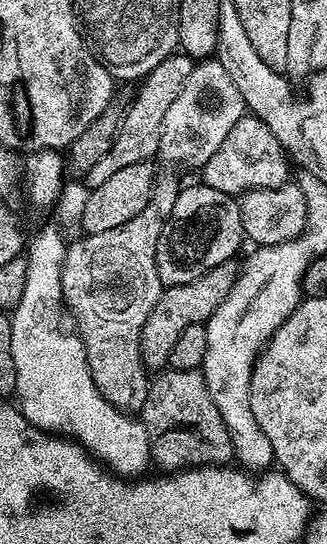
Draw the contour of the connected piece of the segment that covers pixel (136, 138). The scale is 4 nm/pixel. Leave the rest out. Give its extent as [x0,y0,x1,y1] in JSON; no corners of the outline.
[86,53,194,188]

